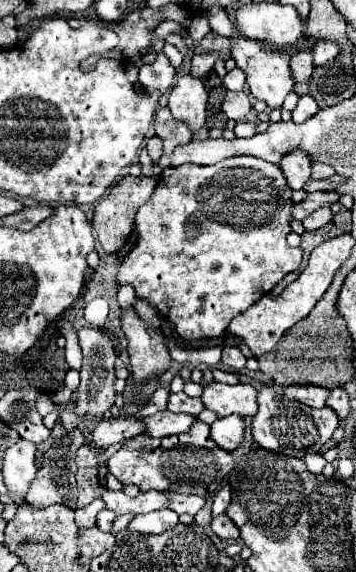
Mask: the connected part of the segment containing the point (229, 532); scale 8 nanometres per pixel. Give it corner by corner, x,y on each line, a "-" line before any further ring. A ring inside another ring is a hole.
226,515
212,517
210,527
212,527
212,531
214,531
220,539
238,539
238,527
236,527

